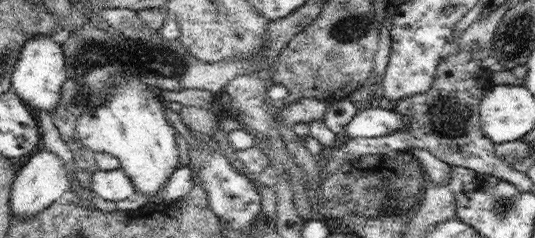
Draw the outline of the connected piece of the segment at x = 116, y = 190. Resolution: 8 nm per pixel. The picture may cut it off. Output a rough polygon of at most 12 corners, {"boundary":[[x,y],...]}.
{"boundary":[[122,168],[96,170],[91,187],[118,201],[135,193]]}

